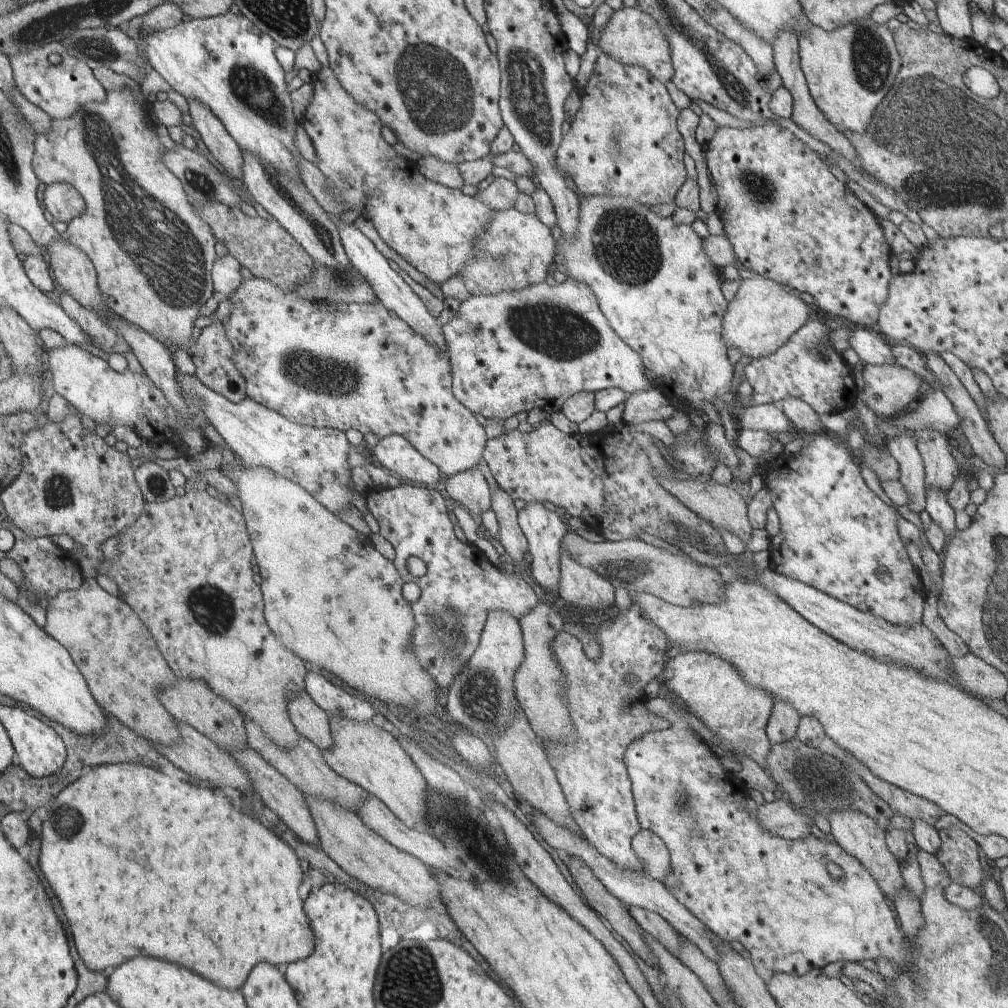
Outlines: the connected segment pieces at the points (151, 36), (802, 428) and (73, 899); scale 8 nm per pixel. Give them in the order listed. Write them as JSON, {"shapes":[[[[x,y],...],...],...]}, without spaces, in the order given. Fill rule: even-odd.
{"shapes":[[[[229,12],[214,17],[186,20],[175,27],[148,31],[145,35],[140,35],[139,32],[139,36],[150,68],[160,73],[170,84],[170,88],[180,93],[186,100],[197,99],[208,106],[239,147],[255,155],[273,174],[276,181],[279,175],[277,169],[301,181],[297,158],[302,156],[297,150],[298,140],[295,138],[292,102],[288,98],[284,82],[284,68],[280,66],[275,56],[276,43],[268,34],[263,34],[243,15],[237,16]]],[[[795,397],[782,398],[779,404],[794,424],[795,433],[812,435],[826,431],[818,418],[818,414],[801,399]]],[[[134,762],[90,768],[68,788],[62,789],[62,792],[58,793],[58,798],[51,802],[51,806],[43,816],[41,846],[39,862],[42,866],[42,874],[52,886],[54,894],[58,896],[60,906],[64,908],[62,912],[70,924],[70,932],[74,940],[78,938],[78,952],[86,962],[84,966],[92,972],[102,973],[104,970],[114,969],[124,960],[134,956],[154,956],[190,966],[190,970],[198,970],[198,974],[210,978],[210,982],[218,982],[218,986],[226,986],[234,990],[246,982],[250,970],[253,970],[257,964],[270,964],[270,966],[292,964],[308,958],[313,953],[314,931],[306,916],[305,908],[302,908],[305,902],[302,902],[302,898],[298,896],[298,888],[302,884],[302,868],[298,855],[280,836],[276,836],[272,830],[268,830],[252,816],[240,812],[240,809],[230,802],[230,798],[211,787],[194,788],[188,782],[182,782],[154,768],[147,768]],[[78,884],[80,884],[82,908],[78,906]]]]}

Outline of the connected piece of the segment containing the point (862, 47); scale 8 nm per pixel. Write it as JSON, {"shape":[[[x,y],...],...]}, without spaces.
{"shape":[[[859,17],[832,31],[810,25],[799,36],[799,56],[814,103],[840,133],[866,132],[876,108],[894,86],[894,76],[902,70],[890,28],[871,17]]]}

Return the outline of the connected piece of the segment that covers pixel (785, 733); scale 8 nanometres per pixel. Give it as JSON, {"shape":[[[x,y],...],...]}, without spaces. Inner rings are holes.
{"shape":[[[780,698],[776,700],[767,726],[769,740],[772,743],[780,743],[795,739],[801,718],[790,702]]]}

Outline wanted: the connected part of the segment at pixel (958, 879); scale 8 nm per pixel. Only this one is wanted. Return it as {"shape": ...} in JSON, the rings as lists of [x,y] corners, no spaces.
{"shape":[[[950,827],[939,832],[941,848],[934,854],[946,870],[950,883],[974,891],[982,884],[980,846],[964,830]]]}

